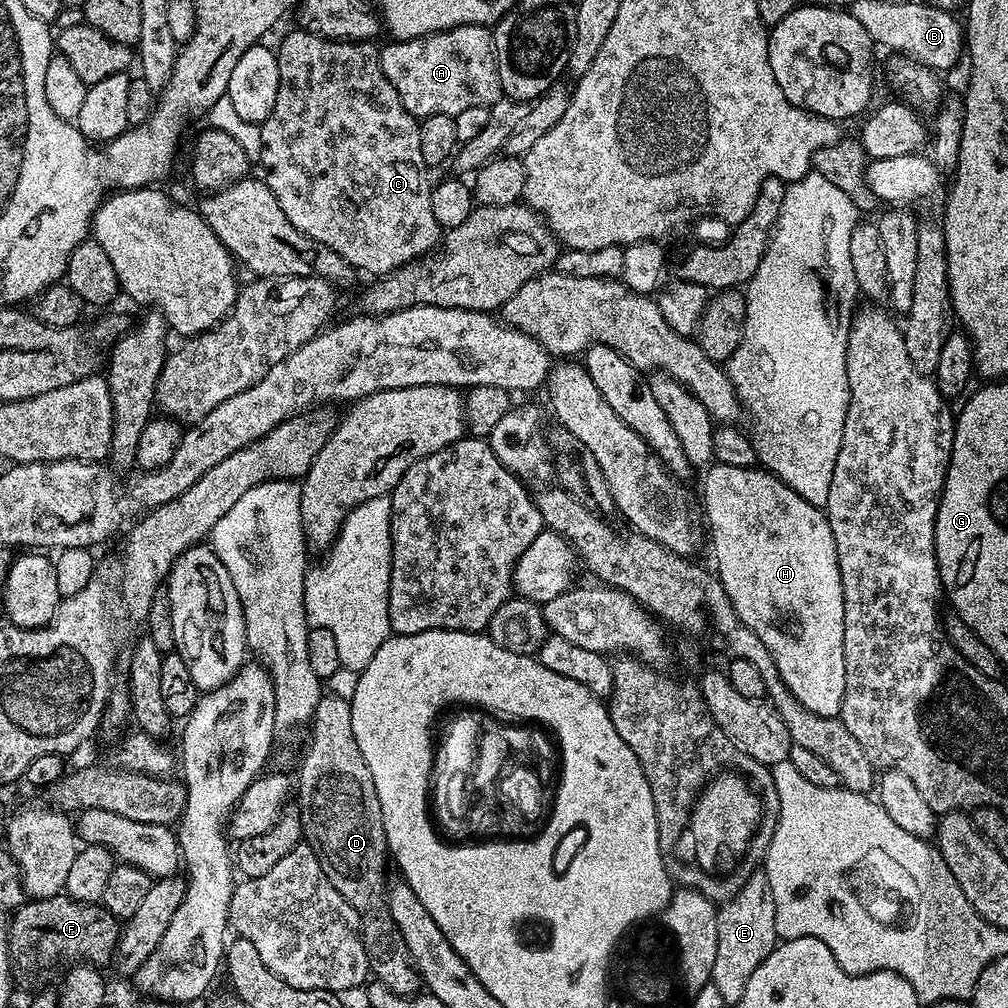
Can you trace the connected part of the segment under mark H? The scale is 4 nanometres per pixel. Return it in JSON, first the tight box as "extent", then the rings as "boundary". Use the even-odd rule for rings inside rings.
{"extent":[704,463,846,717],"boundary":[[[713,463],[707,469],[704,476],[704,512],[708,515],[708,532],[712,535],[712,556],[716,559],[715,575],[720,577],[722,586],[742,622],[762,638],[766,650],[770,650],[770,658],[774,658],[774,666],[778,668],[778,674],[782,682],[810,710],[819,716],[839,717],[842,698],[846,690],[846,658],[844,657],[844,603],[842,602],[842,578],[838,570],[838,554],[834,546],[834,534],[830,530],[824,508],[816,508],[802,494],[798,494],[786,482],[782,482],[774,473],[760,466],[743,468],[742,466],[730,466],[729,464]]]}

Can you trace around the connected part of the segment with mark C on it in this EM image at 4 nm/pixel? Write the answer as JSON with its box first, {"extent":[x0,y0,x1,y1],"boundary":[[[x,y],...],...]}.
{"extent":[258,30,442,278],"boundary":[[[295,30],[278,47],[278,98],[274,98],[274,110],[260,125],[262,146],[258,163],[264,173],[262,179],[266,187],[278,198],[278,206],[282,206],[282,214],[294,222],[294,226],[304,236],[314,242],[334,250],[353,269],[361,268],[364,272],[373,272],[373,277],[379,278],[400,268],[403,264],[411,264],[421,256],[427,256],[441,243],[442,229],[434,222],[434,210],[430,210],[430,198],[433,185],[428,184],[430,169],[422,158],[420,149],[420,126],[417,117],[404,109],[394,86],[386,78],[380,65],[380,53],[377,45],[372,42],[357,42],[355,40],[328,40],[325,36],[316,36],[307,30]]]}

